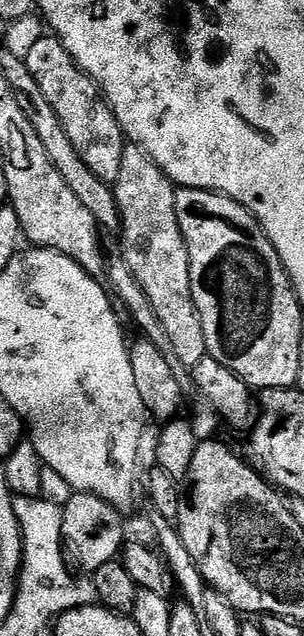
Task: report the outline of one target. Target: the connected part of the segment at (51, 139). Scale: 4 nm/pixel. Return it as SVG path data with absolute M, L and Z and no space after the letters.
M37 96L37 99L31 102L31 113L35 128L43 140L43 146L47 148L47 154L51 156L51 160L59 168L59 172L67 180L71 190L79 196L79 200L83 200L83 204L87 204L87 208L91 208L102 231L108 232L110 230L113 236L120 235L122 231L121 208L117 202L114 187L106 179L99 177L85 161L84 156L77 151L75 144L71 144L52 101L44 96Z

